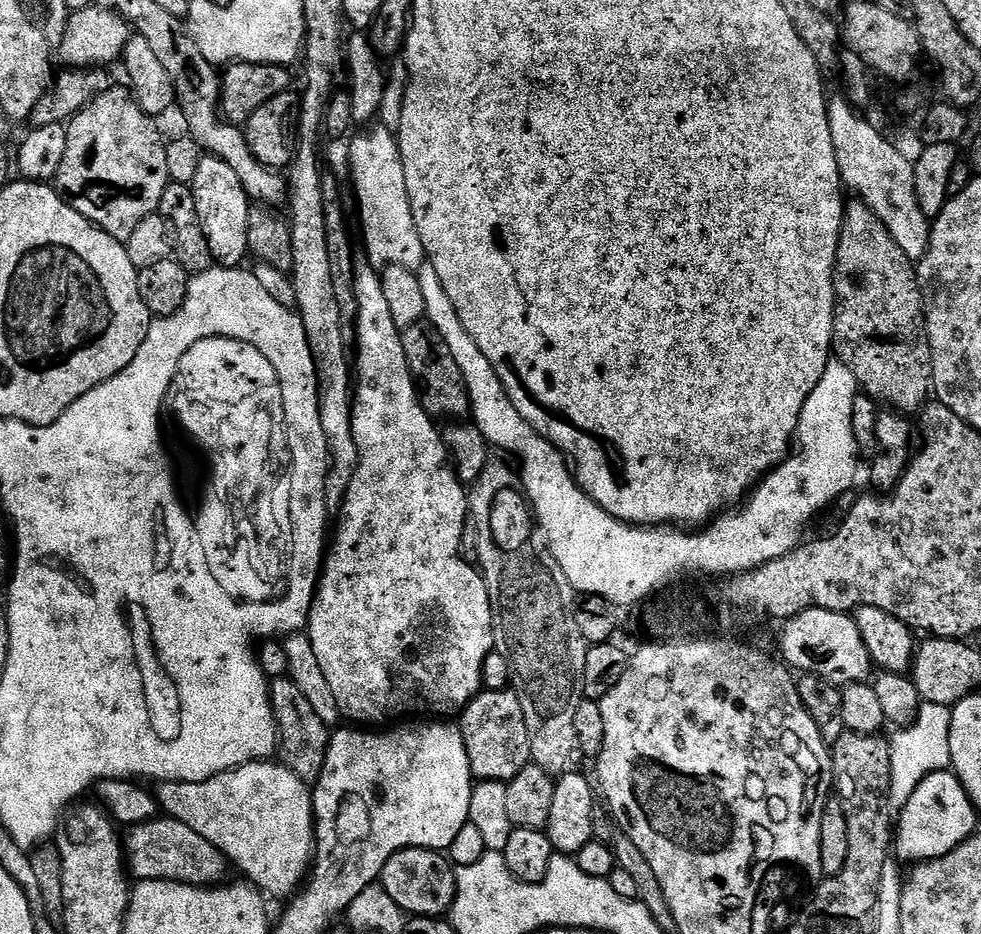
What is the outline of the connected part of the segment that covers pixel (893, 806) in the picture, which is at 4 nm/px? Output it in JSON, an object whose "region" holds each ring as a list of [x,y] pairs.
{"region":[[[921,703],[920,713],[916,715],[911,726],[899,729],[896,737],[891,737],[890,766],[892,767],[892,781],[890,782],[890,798],[888,805],[894,814],[898,814],[910,802],[910,794],[918,790],[921,782],[930,774],[951,769],[950,758],[950,722],[952,708],[941,704]]]}

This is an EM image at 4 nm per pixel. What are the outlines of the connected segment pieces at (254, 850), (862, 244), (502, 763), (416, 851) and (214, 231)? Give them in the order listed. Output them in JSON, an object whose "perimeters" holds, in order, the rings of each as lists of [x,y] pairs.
{"perimeters":[[[[253,762],[241,768],[231,768],[202,782],[162,780],[155,785],[154,795],[165,817],[190,826],[190,830],[202,834],[210,846],[214,846],[227,858],[229,865],[249,876],[247,879],[265,897],[291,897],[305,883],[314,859],[316,826],[312,815],[312,792],[288,792],[274,782],[274,762]]],[[[859,198],[849,199],[844,206],[844,221],[842,222],[842,230],[838,238],[835,278],[836,321],[834,322],[834,334],[832,335],[835,359],[841,360],[843,364],[850,368],[857,385],[862,389],[863,395],[865,392],[866,395],[873,396],[876,400],[881,400],[884,406],[901,414],[919,413],[920,409],[929,403],[930,393],[932,392],[932,351],[930,350],[928,331],[924,321],[924,299],[920,293],[920,283],[916,277],[913,261],[908,260],[906,254],[902,254],[902,246],[898,246],[898,242],[894,242],[890,230],[886,230],[886,226],[878,218],[878,214],[874,214],[874,210],[870,210],[870,206],[866,206],[863,200]]],[[[481,691],[459,713],[458,727],[464,735],[470,770],[477,781],[507,782],[528,767],[532,759],[530,734],[522,714],[519,695],[515,691]]],[[[407,848],[386,862],[378,881],[409,917],[443,917],[456,901],[456,868],[447,855],[430,848]]],[[[207,154],[201,155],[200,161],[198,162],[198,174],[194,174],[194,182],[192,185],[192,193],[194,194],[194,203],[198,206],[198,222],[202,222],[202,234],[206,234],[206,242],[210,246],[210,254],[212,255],[213,261],[219,267],[222,268],[238,268],[241,267],[245,262],[244,259],[249,259],[250,253],[248,251],[248,210],[250,207],[250,201],[246,190],[242,186],[242,182],[238,182],[238,174],[234,174],[234,170],[230,166],[226,166],[226,162],[222,162],[216,156],[210,156]]]]}

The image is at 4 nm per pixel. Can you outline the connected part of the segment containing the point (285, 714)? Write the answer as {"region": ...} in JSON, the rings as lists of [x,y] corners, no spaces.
{"region":[[[291,680],[271,681],[272,713],[276,719],[278,733],[278,756],[284,767],[298,774],[305,782],[315,782],[320,779],[330,739],[329,725],[318,718],[318,713],[310,706],[310,701],[302,695],[302,690]]]}

